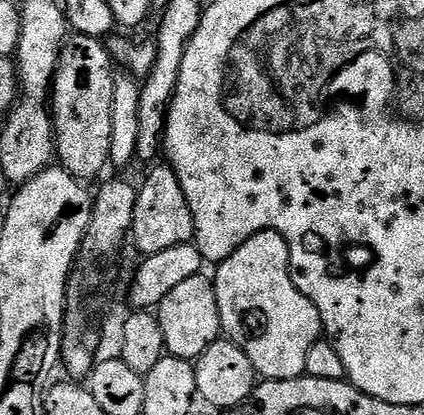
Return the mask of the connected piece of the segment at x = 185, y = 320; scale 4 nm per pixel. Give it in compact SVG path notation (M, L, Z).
M204 273L191 276L191 280L183 280L183 284L178 284L158 304L155 313L159 320L159 328L163 328L165 349L172 357L195 360L208 346L222 337L219 304L213 279Z

